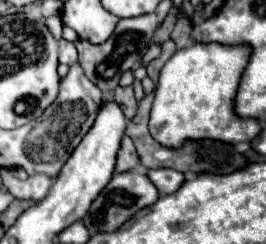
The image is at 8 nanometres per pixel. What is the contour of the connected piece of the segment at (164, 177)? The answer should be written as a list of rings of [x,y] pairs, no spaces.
[[[171,168],[147,170],[147,178],[155,184],[155,188],[159,188],[161,196],[175,192],[185,182],[185,176],[181,172],[177,172],[177,170],[171,170]]]

